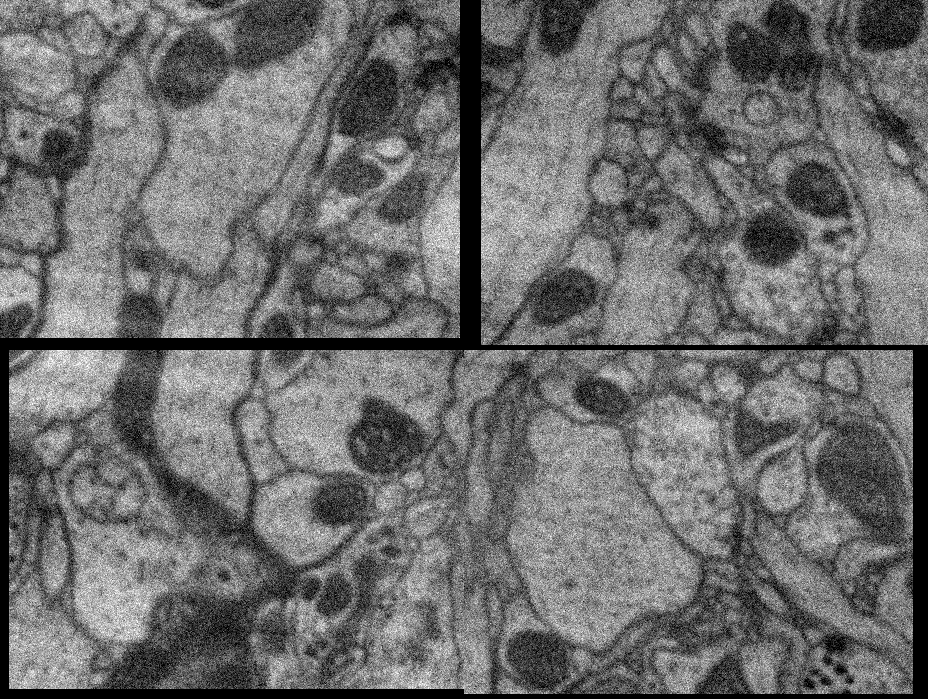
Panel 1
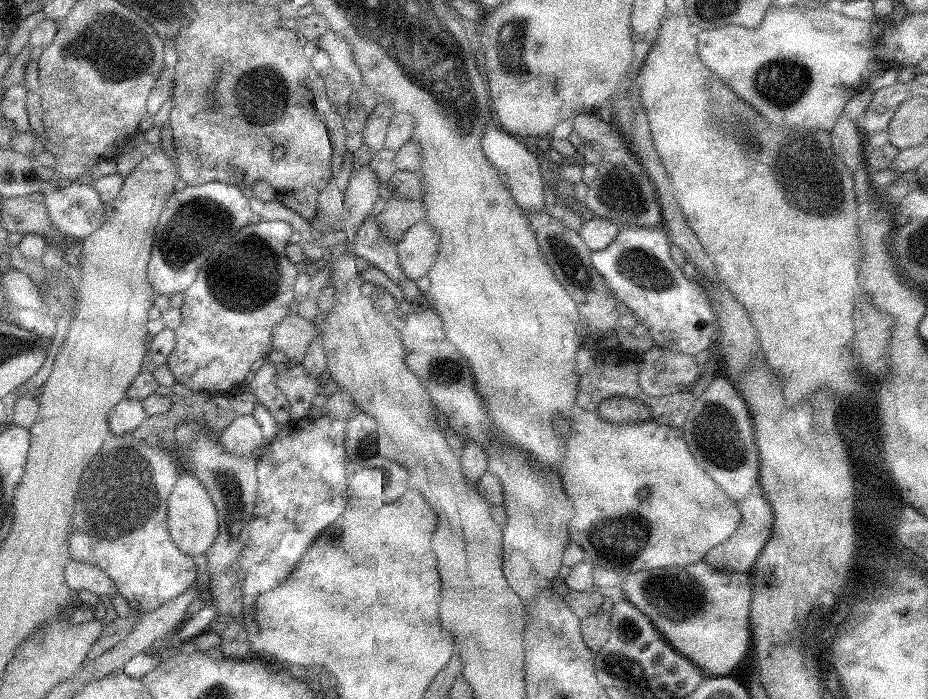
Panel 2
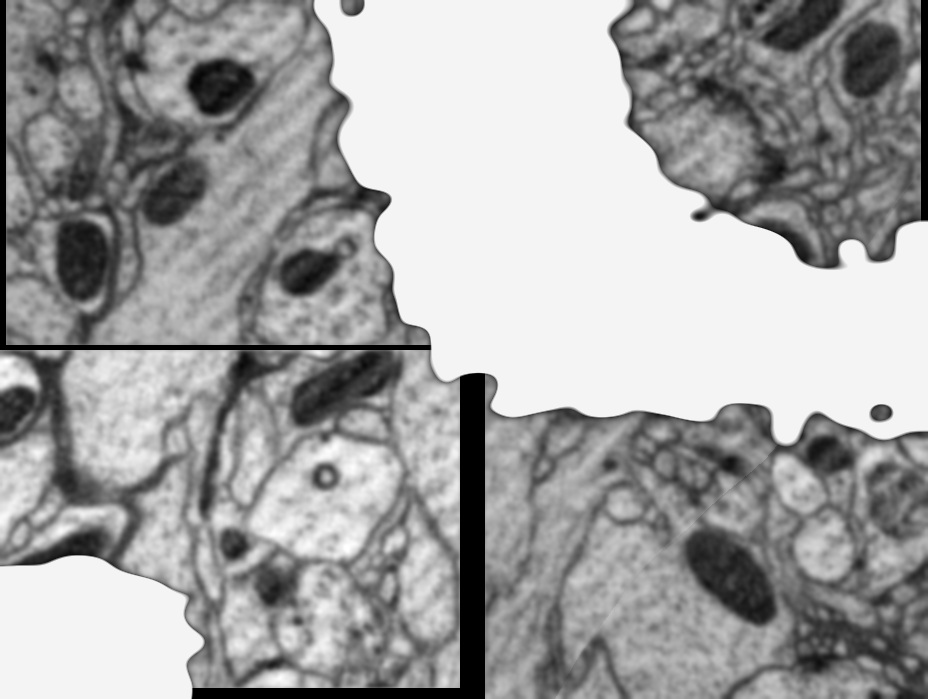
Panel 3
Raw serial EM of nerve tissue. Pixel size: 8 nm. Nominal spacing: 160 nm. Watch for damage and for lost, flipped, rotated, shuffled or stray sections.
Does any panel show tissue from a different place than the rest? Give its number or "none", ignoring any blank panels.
none

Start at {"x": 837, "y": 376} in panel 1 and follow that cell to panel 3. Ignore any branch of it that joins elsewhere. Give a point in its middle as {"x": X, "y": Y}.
{"x": 922, "y": 450}

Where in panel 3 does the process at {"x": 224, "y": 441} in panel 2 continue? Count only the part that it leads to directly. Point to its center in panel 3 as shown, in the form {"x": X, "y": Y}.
{"x": 801, "y": 491}

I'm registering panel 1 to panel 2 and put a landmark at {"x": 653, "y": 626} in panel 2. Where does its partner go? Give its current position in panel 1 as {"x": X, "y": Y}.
{"x": 347, "y": 541}

